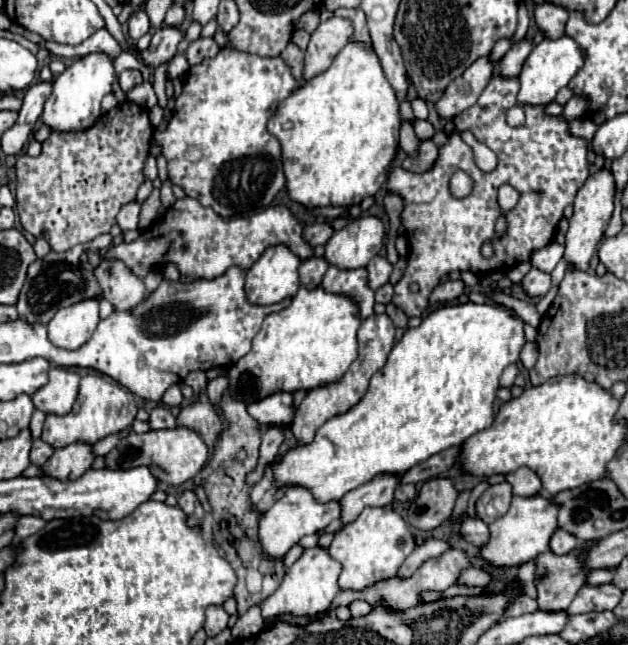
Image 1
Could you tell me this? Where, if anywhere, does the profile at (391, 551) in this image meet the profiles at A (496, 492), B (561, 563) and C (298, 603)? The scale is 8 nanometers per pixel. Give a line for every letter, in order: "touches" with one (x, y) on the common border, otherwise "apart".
A: apart
B: apart
C: touches (340, 565)

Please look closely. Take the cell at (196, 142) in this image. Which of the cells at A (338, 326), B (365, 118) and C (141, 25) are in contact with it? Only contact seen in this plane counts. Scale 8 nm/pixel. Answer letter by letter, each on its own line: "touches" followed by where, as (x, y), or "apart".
A: apart
B: touches (277, 137)
C: apart

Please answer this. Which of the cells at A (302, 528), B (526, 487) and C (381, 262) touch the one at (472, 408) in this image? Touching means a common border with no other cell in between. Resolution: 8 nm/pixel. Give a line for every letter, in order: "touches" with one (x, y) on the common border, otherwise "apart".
A: touches (311, 492)
B: apart
C: apart

